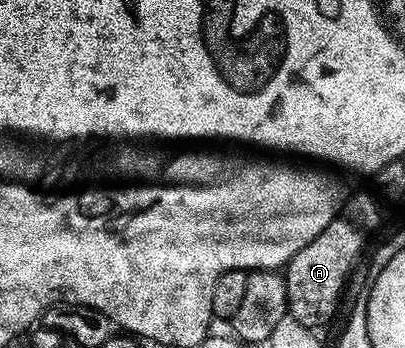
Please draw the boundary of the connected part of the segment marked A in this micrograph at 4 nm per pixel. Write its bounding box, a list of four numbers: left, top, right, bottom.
[283,191,381,329]

